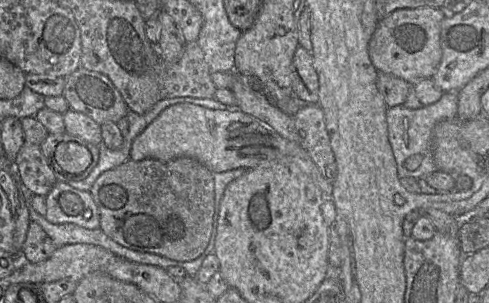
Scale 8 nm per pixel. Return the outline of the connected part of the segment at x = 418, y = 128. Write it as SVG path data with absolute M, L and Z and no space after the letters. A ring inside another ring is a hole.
M444 92L441 98L426 107L419 109L409 109L403 105L387 108L386 122L388 128L388 139L397 164L399 177L412 177L417 179L420 187L420 193L438 194L437 189L431 187L425 178L438 171L432 152L432 131L437 123L442 120L456 118L458 108L458 92ZM412 155L421 155L422 160L419 167L415 170L408 170L405 167L405 161Z

